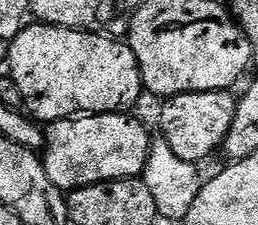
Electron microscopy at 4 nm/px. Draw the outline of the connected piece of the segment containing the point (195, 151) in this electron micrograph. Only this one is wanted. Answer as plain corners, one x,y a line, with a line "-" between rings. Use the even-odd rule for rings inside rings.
186,92
170,97
159,116
163,127
162,139
169,145
177,158
198,165
199,160
211,156
224,147
229,130
235,121
236,97
226,92

